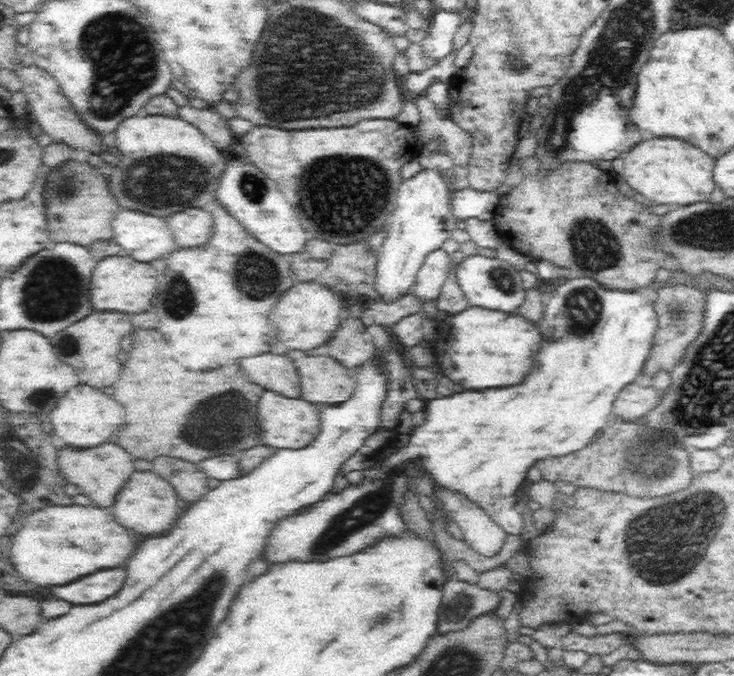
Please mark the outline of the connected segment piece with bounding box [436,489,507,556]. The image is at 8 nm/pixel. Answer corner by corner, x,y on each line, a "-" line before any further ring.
437,489
436,503
441,506
453,520
457,523
463,532
463,539
479,554
484,556
495,556
504,544
504,538
507,534
504,529
497,525
496,522
486,513
480,503
470,499
468,495
454,491

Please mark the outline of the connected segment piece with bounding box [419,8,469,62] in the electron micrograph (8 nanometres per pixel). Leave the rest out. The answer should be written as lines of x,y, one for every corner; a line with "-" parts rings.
467,8
456,11
432,10
429,20
430,31
419,44
422,54
434,62
448,56
453,51
453,36
458,28
466,22
467,16
469,16

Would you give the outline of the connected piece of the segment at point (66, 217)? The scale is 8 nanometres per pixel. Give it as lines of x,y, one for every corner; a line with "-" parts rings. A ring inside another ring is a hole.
72,161
65,166
65,169
49,178
46,200
52,242
70,243
88,248
96,240
112,240
111,226
122,208
108,191
102,172
92,174
91,168
86,163

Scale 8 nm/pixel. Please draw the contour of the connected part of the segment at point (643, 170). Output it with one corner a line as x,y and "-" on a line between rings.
645,136
628,152
622,154
622,178
636,192
652,200
653,204
672,207
691,205
708,200
714,190
712,166
714,158
698,150
691,142
675,136

